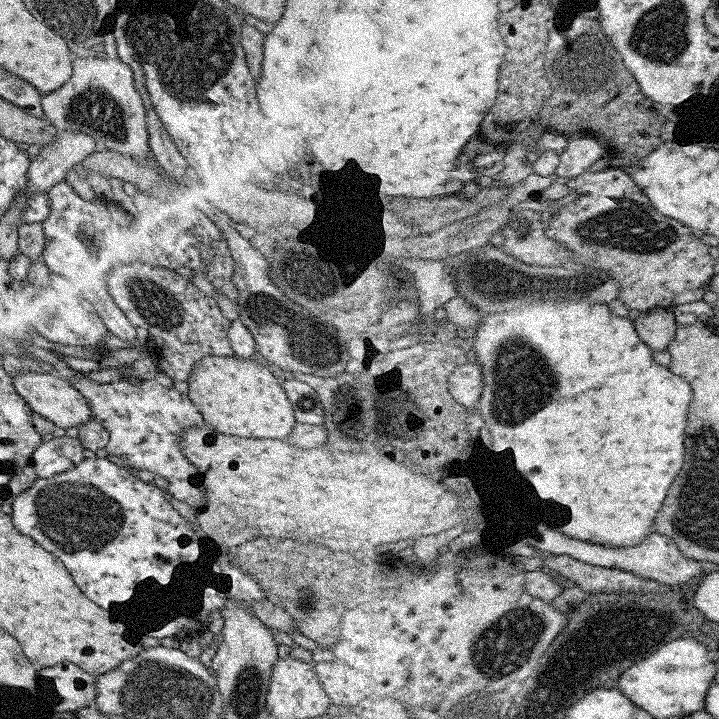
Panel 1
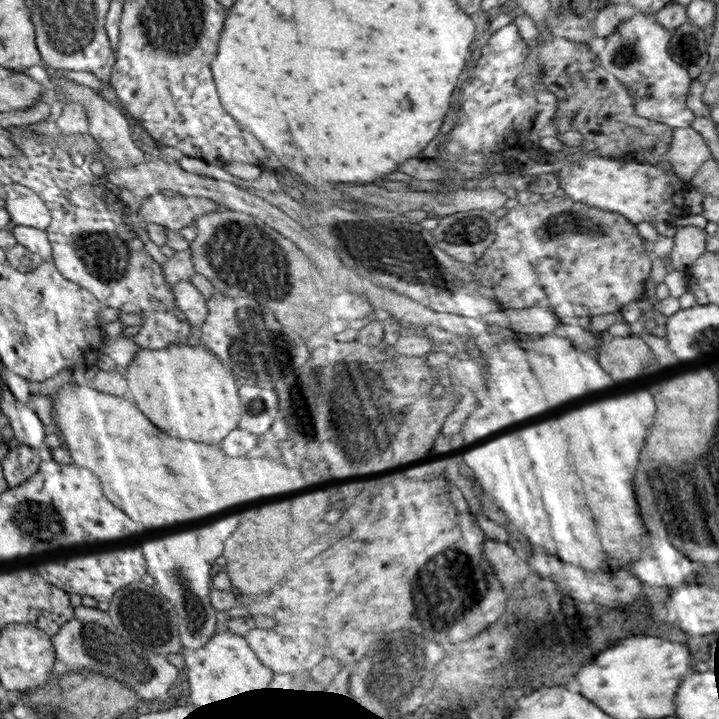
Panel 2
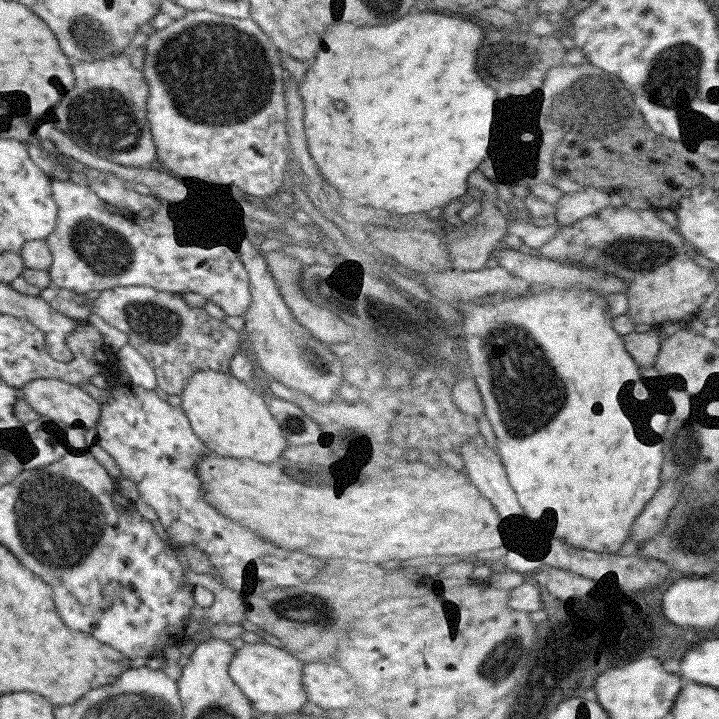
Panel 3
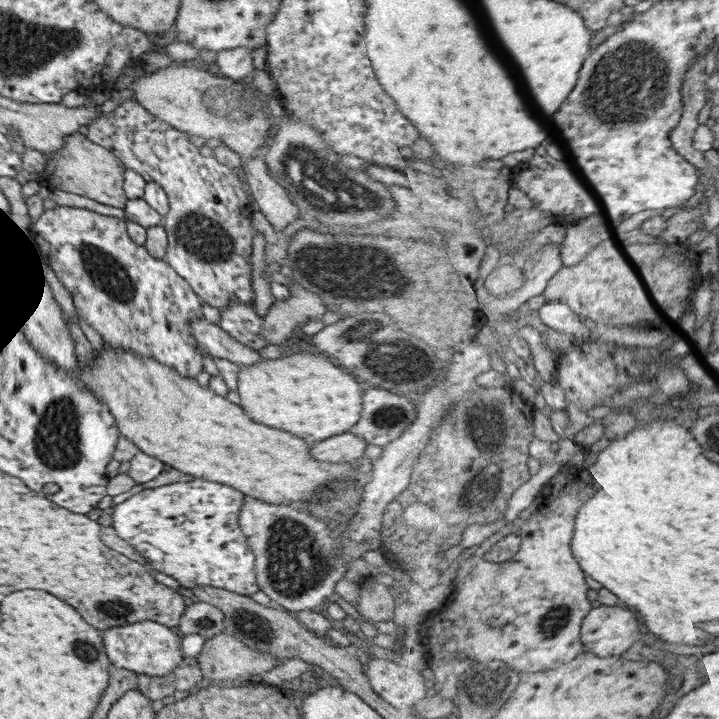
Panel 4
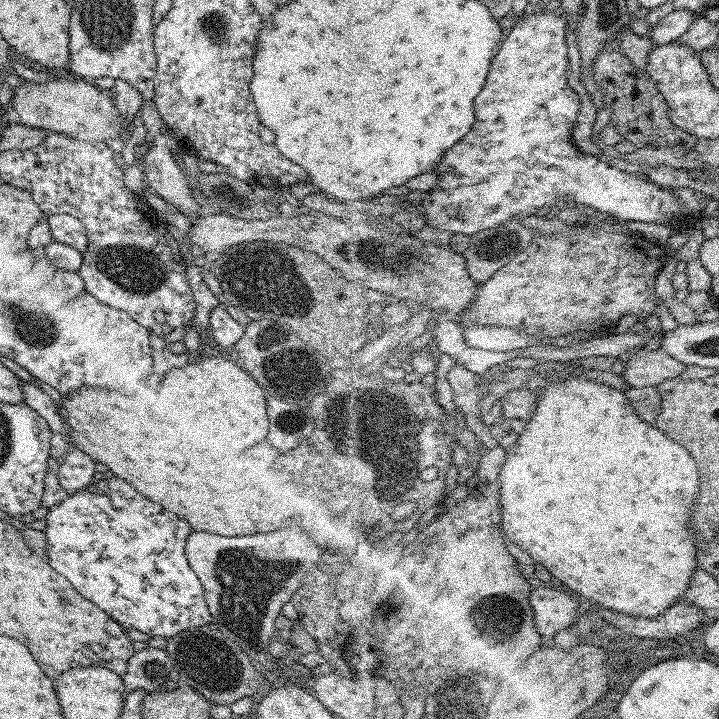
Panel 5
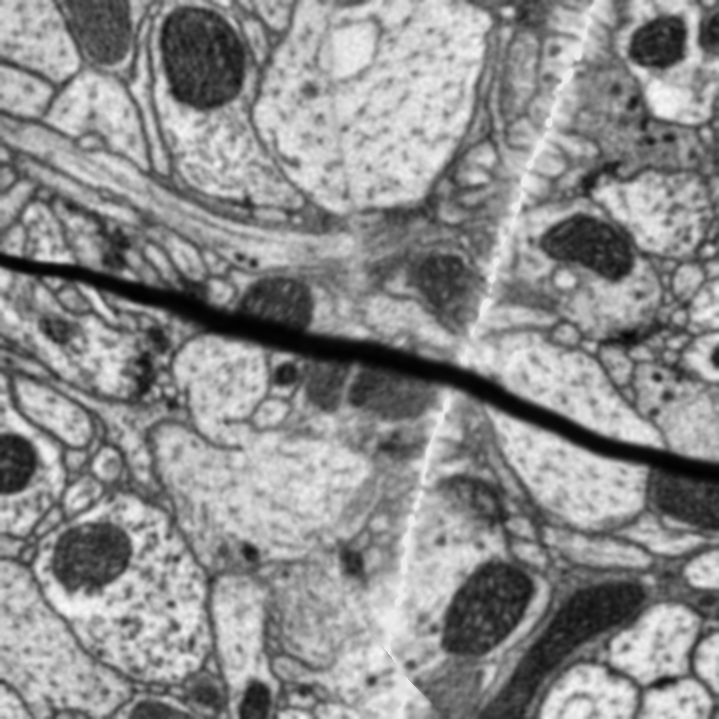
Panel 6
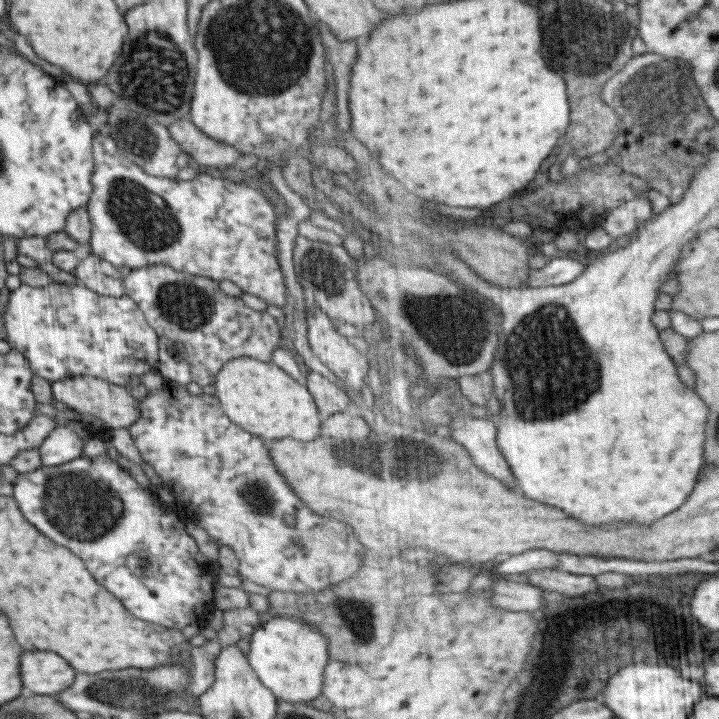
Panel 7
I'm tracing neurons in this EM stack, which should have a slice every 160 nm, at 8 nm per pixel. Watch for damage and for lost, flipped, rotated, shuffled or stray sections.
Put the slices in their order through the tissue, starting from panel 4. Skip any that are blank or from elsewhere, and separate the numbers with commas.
4, 5, 2, 6, 1, 3, 7

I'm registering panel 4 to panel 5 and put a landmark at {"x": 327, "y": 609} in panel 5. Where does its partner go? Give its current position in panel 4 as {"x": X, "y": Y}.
{"x": 383, "y": 594}

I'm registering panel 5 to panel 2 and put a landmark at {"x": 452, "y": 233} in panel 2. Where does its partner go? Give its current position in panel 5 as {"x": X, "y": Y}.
{"x": 484, "y": 244}

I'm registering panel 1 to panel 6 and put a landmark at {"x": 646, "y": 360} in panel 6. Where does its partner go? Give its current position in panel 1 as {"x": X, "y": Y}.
{"x": 684, "y": 328}

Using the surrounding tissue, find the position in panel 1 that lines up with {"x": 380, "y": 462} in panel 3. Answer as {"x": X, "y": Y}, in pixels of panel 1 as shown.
{"x": 371, "y": 441}

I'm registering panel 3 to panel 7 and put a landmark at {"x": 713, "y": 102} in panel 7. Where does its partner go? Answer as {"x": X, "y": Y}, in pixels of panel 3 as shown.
{"x": 655, "y": 112}

